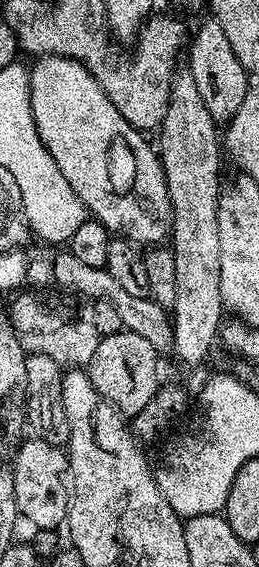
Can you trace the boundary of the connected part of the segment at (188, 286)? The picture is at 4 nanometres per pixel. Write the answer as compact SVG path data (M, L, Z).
M183 68L171 79L171 95L163 124L157 131L157 153L167 181L167 191L171 200L171 232L169 249L175 253L177 268L177 296L169 308L173 315L173 354L183 362L195 366L207 354L211 345L216 345L221 334L221 323L225 318L225 307L221 294L221 253L218 239L217 204L219 203L219 152L221 154L221 134L211 113L205 108L197 84L190 69Z

